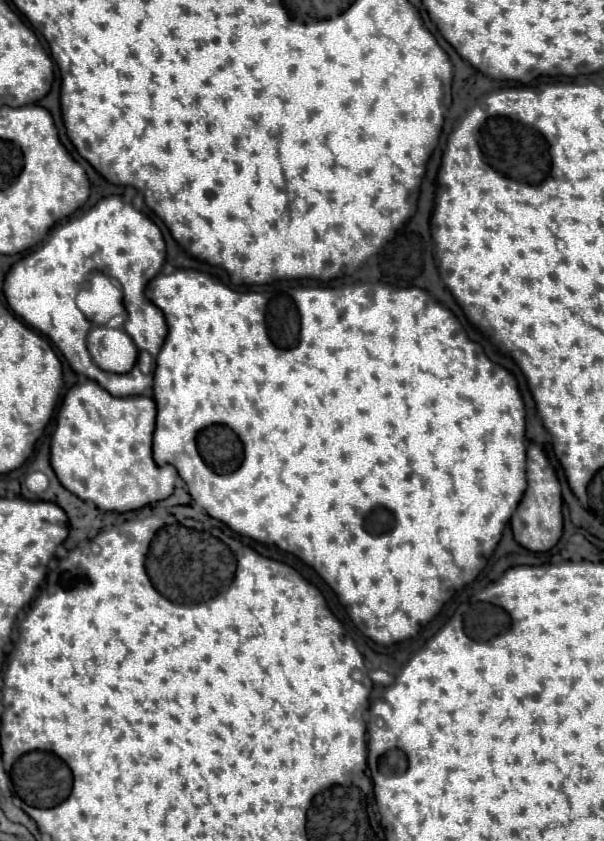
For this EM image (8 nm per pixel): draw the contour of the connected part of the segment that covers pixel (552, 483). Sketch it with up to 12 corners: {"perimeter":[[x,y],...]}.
{"perimeter":[[541,445],[527,447],[527,491],[513,537],[549,551],[563,533],[561,485]]}

